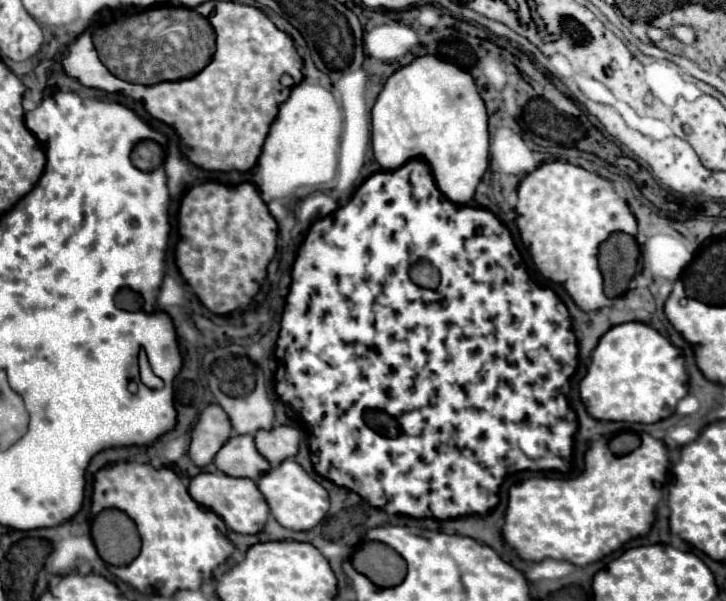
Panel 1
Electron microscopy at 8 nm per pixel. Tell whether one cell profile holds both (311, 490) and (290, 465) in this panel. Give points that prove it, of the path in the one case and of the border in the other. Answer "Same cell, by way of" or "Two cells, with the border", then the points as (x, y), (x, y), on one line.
Same cell, by way of (301, 478)

